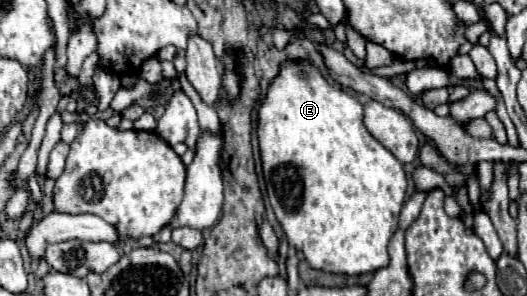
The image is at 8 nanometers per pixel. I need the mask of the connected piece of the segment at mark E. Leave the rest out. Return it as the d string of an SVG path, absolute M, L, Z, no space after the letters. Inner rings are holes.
M283 62L279 76L271 82L267 98L263 100L263 104L259 108L257 134L259 134L259 148L261 148L263 174L265 174L265 182L267 182L269 202L273 206L273 212L275 212L289 244L303 252L309 266L315 270L329 272L329 274L345 274L345 276L359 276L359 274L367 274L367 272L375 272L379 268L385 268L389 264L387 246L399 226L399 212L401 212L401 208L405 204L405 196L407 196L407 176L403 172L401 162L383 144L379 144L363 126L363 106L359 104L359 100L353 98L347 90L343 90L339 86L331 86L319 74L319 70L315 66L301 64L301 62Z

